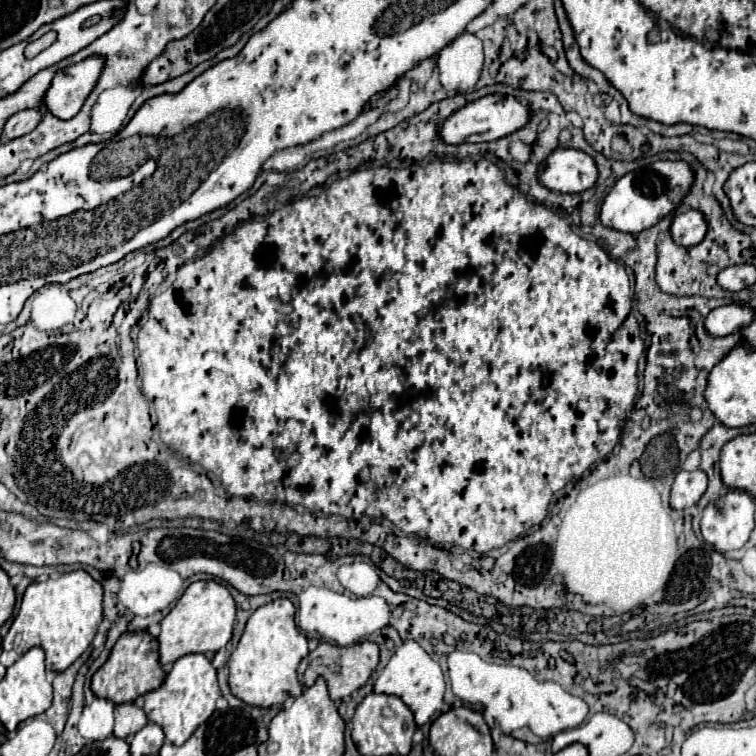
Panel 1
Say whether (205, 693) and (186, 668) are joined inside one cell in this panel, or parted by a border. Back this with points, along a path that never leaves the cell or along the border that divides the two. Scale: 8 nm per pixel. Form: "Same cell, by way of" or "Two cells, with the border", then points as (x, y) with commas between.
Same cell, by way of (196, 689)

